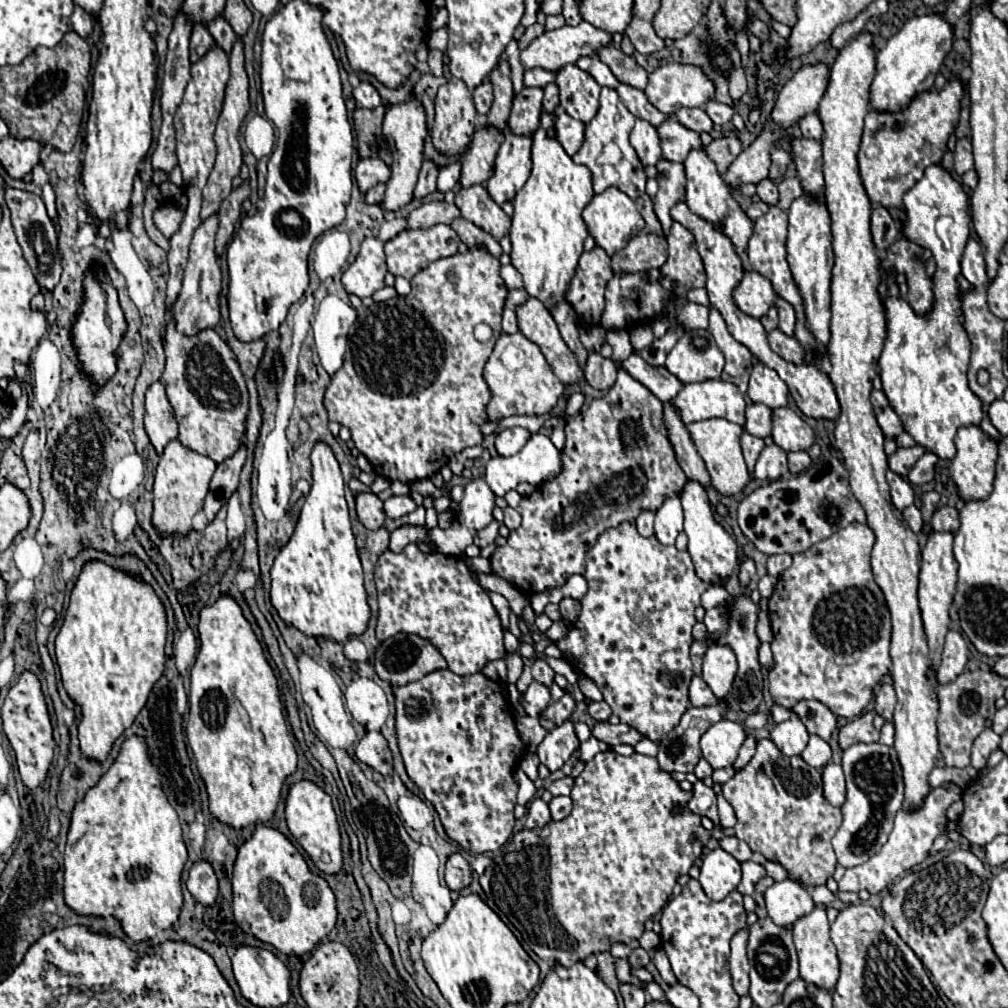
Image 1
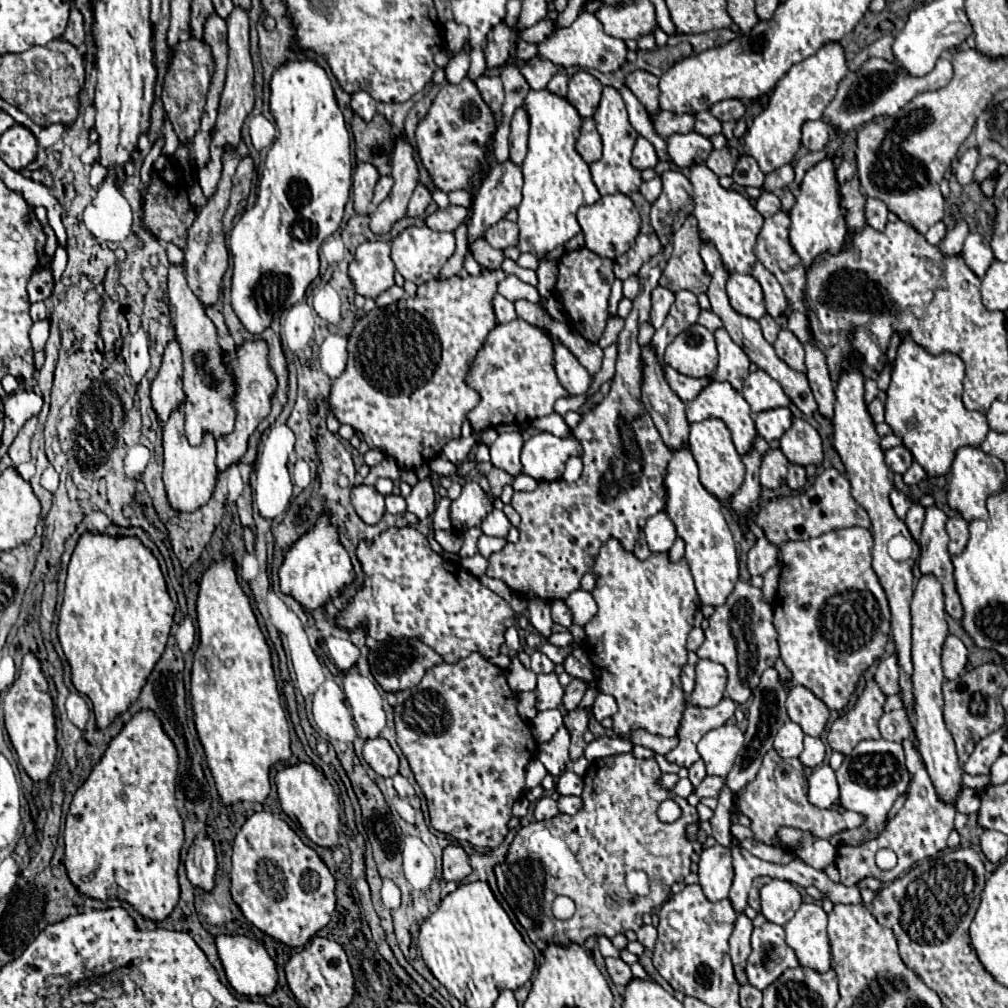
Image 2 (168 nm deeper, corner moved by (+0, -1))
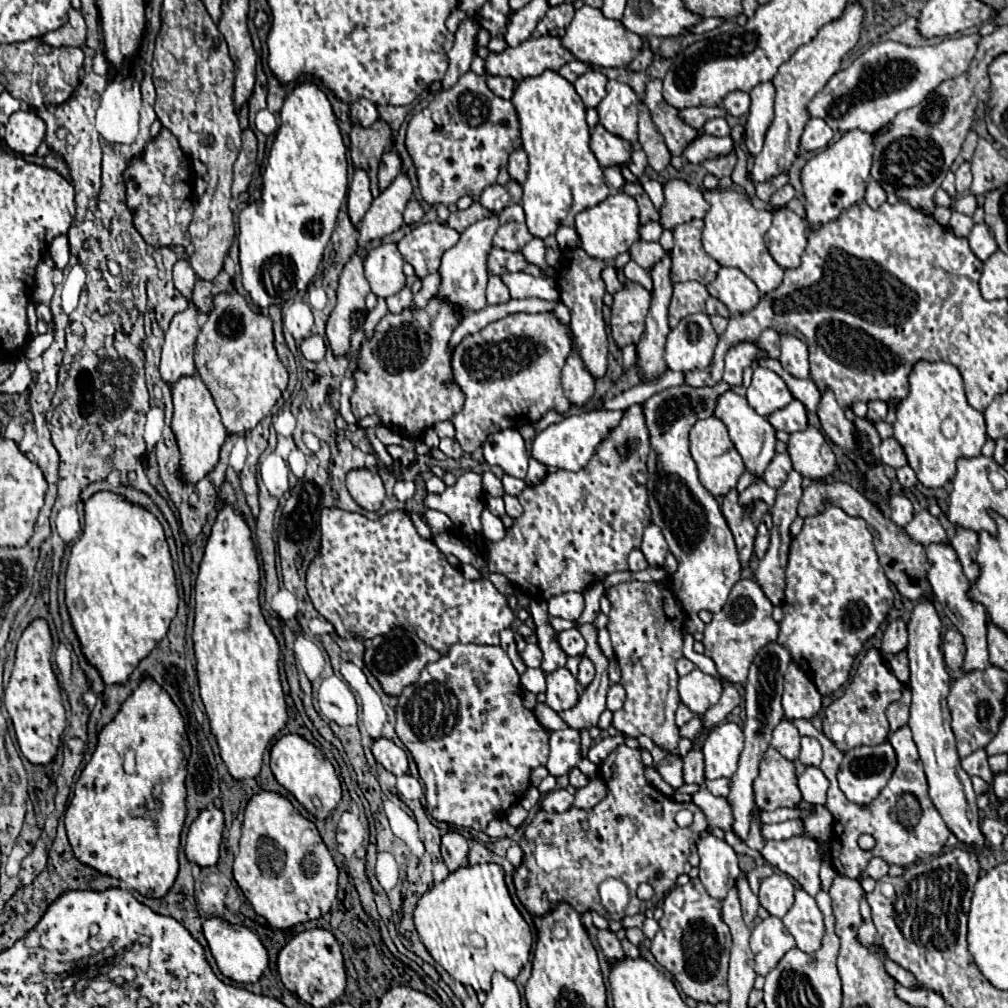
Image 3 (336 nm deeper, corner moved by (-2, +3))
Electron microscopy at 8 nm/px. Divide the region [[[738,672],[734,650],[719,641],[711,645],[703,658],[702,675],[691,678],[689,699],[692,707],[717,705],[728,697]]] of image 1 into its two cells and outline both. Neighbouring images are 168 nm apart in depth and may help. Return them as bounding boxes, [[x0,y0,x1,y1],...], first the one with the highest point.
[[702,641,738,700],[689,675,720,708]]

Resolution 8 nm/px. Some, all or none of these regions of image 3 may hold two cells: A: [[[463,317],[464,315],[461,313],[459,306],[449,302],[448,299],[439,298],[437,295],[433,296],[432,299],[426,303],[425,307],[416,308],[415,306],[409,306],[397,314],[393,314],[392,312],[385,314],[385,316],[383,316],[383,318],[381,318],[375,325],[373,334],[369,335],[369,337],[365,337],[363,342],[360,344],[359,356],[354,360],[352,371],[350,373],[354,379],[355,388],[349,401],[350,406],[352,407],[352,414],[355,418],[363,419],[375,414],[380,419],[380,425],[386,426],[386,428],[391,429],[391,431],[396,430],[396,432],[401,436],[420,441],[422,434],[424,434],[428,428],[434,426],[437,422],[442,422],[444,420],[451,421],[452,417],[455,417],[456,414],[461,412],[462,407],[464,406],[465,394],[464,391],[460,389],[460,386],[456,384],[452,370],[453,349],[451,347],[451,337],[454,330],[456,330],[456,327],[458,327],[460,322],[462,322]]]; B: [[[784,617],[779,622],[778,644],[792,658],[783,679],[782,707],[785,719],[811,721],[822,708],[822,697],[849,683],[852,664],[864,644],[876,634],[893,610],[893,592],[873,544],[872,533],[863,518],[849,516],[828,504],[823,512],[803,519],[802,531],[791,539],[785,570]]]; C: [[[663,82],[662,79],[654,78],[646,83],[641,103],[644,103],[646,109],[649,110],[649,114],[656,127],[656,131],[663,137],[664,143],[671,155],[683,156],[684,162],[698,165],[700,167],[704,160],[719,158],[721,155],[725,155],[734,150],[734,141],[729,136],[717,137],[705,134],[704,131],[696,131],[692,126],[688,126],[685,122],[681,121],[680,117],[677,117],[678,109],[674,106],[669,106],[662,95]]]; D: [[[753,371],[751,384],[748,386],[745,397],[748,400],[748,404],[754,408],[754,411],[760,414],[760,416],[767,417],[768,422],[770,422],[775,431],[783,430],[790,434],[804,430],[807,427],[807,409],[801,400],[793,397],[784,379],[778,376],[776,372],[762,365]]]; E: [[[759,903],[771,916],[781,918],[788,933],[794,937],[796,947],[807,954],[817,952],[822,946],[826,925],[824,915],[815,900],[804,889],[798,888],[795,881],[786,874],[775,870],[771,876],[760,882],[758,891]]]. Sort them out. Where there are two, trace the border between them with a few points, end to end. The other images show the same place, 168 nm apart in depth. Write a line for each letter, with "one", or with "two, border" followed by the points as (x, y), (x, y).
A: one
B: two, border (792, 661), (801, 669), (822, 696)
C: two, border (699, 131), (683, 148), (683, 155)
D: two, border (795, 399), (792, 399), (780, 409), (776, 409), (766, 416)
E: two, border (797, 887), (793, 893), (793, 904), (783, 915), (783, 918)

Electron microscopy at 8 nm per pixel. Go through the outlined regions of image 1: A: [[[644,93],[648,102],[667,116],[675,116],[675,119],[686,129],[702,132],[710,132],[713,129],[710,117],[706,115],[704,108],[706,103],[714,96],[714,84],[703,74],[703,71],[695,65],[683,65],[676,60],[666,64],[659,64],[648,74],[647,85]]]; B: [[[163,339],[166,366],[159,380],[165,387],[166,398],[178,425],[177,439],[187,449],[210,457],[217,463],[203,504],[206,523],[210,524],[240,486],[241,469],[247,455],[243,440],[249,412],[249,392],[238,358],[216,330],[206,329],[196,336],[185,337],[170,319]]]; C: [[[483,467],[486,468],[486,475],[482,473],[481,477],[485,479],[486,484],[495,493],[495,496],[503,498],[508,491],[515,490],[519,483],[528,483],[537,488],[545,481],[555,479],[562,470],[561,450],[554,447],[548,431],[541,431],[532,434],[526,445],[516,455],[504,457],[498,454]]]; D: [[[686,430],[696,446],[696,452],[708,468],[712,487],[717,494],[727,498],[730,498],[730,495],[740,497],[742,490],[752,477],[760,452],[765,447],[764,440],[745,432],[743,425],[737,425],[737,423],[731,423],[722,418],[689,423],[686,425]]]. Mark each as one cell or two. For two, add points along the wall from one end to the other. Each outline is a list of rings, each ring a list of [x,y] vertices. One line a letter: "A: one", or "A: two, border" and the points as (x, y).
A: two, border (703, 108), (681, 107), (673, 114)
B: two, border (242, 444), (238, 446), (232, 456), (217, 464)
C: one
D: two, border (745, 432), (740, 438), (740, 447), (747, 469), (751, 474)

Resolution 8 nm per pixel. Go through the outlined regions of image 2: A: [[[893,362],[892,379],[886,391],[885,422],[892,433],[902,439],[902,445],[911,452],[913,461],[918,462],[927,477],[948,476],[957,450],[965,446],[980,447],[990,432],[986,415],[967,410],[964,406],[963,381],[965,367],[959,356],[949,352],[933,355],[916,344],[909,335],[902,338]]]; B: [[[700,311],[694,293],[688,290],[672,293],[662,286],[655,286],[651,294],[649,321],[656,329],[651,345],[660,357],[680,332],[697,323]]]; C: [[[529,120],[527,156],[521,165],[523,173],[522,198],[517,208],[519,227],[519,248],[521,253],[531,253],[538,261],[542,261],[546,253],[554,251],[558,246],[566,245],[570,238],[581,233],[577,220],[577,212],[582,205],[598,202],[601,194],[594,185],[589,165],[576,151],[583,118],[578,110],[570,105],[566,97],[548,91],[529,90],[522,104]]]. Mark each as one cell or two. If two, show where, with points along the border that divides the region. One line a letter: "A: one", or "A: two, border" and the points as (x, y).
A: one
B: two, border (675, 293), (665, 318), (656, 329)
C: one

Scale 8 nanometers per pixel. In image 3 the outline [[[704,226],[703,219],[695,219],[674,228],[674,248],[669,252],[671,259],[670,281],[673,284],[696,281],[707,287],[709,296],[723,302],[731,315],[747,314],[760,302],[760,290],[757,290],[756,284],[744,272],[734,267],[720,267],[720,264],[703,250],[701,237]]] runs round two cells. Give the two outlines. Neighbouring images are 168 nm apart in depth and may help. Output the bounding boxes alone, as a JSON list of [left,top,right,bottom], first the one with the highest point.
[[669,219,721,287],[707,267,761,315]]

